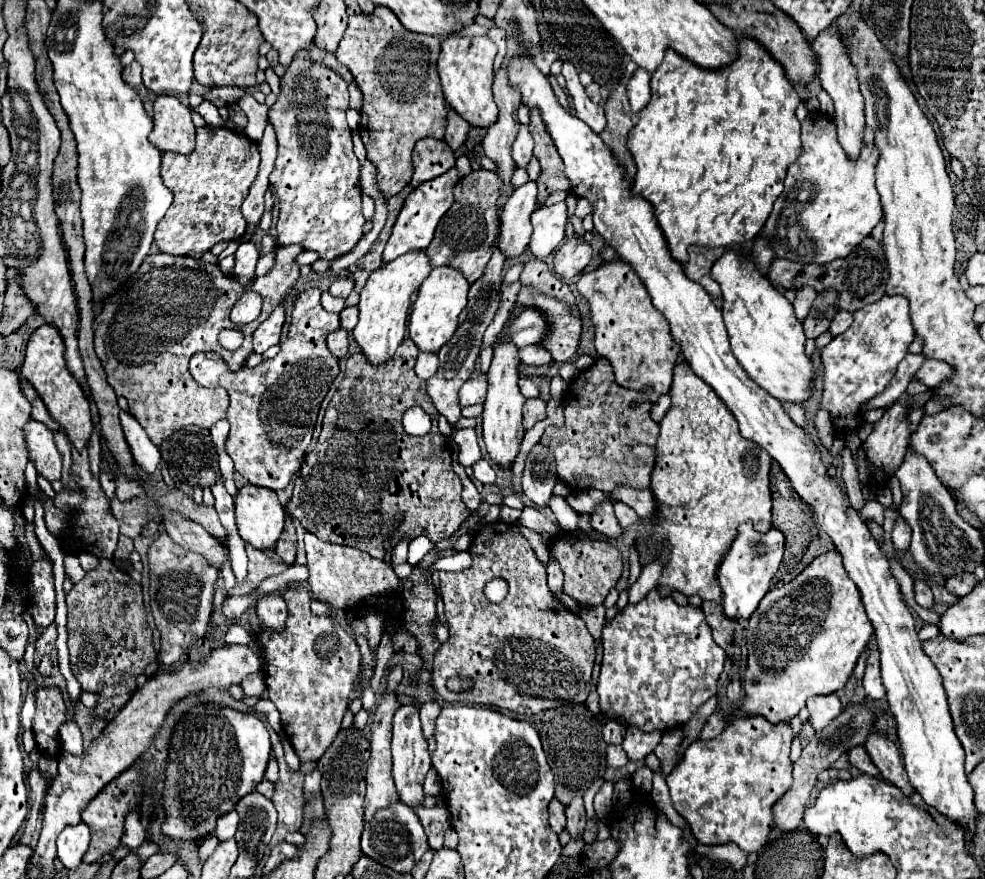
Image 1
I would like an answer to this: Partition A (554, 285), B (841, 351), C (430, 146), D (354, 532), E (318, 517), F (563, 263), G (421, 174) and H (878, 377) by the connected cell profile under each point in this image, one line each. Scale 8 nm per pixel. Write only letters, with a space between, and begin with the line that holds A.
A
B H
C G
D E
F

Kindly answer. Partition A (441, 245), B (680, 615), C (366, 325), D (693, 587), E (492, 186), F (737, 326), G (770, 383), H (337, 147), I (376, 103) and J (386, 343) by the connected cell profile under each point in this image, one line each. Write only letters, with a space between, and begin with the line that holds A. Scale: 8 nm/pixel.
A E
B
C J
D
F G
H
I

